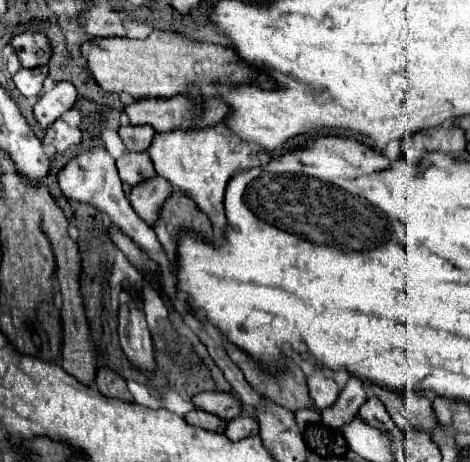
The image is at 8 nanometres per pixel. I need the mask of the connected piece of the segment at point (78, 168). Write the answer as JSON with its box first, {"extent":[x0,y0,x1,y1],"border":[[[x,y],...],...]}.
{"extent":[57,145,161,255],"border":[[[101,145],[97,147],[89,147],[85,151],[81,151],[79,155],[75,155],[73,159],[69,159],[69,163],[57,173],[57,183],[59,183],[59,189],[61,193],[67,197],[67,199],[75,199],[79,203],[87,203],[87,205],[93,205],[97,211],[109,215],[109,219],[125,233],[129,235],[143,251],[149,251],[151,255],[159,253],[161,251],[161,243],[157,241],[153,229],[141,221],[137,217],[137,213],[133,211],[129,199],[125,197],[123,193],[123,187],[121,187],[121,179],[117,175],[117,167],[115,167],[115,159],[109,155],[109,151]]]}

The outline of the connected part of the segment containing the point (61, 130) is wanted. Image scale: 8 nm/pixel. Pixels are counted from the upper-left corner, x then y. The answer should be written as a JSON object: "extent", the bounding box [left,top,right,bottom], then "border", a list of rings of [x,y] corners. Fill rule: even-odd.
{"extent":[43,119,81,153],"border":[[[57,119],[53,125],[49,125],[47,133],[43,137],[43,145],[53,145],[59,153],[67,151],[71,145],[77,145],[79,141],[81,141],[81,131],[77,127],[69,127],[61,119]]]}

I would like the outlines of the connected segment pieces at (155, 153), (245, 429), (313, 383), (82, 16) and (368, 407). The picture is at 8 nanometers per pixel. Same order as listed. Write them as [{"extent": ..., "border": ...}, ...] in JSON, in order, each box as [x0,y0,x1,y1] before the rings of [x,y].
[{"extent":[147,123,261,241],"border":[[[219,123],[217,127],[187,127],[169,133],[155,133],[147,153],[153,159],[155,171],[165,177],[175,189],[185,191],[197,203],[197,207],[209,215],[215,241],[223,237],[225,229],[223,193],[227,181],[239,171],[261,165],[255,157],[255,149],[247,141],[237,139],[237,135],[231,133],[223,123]]]},{"extent":[225,415,259,441],"border":[[[239,415],[237,419],[231,419],[225,427],[225,437],[229,441],[241,441],[243,437],[253,437],[259,433],[259,425],[255,419],[249,419],[245,415]]]},{"extent":[307,369,339,409],"border":[[[317,369],[317,371],[307,379],[307,385],[309,385],[311,399],[315,401],[315,405],[317,405],[319,409],[329,407],[331,403],[335,403],[337,395],[339,395],[339,389],[337,389],[335,381],[327,379],[327,375],[323,375],[321,369]]]},{"extent":[77,5,125,37],"border":[[[93,5],[89,11],[81,11],[77,15],[81,27],[85,33],[91,37],[123,37],[125,27],[123,27],[123,17],[119,11],[109,9],[107,5]]]},{"extent":[359,397,395,431],"border":[[[377,397],[367,399],[361,409],[359,409],[359,419],[365,419],[365,423],[369,423],[371,427],[377,427],[379,431],[393,431],[395,425],[391,421],[391,417],[387,415],[383,403]]]}]

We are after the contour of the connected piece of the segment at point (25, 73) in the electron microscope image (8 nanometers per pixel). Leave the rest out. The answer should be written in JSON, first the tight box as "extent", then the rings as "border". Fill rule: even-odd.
{"extent":[13,67,47,97],"border":[[[33,67],[33,69],[19,69],[13,75],[15,87],[25,95],[25,97],[37,97],[43,81],[47,77],[47,67]]]}

